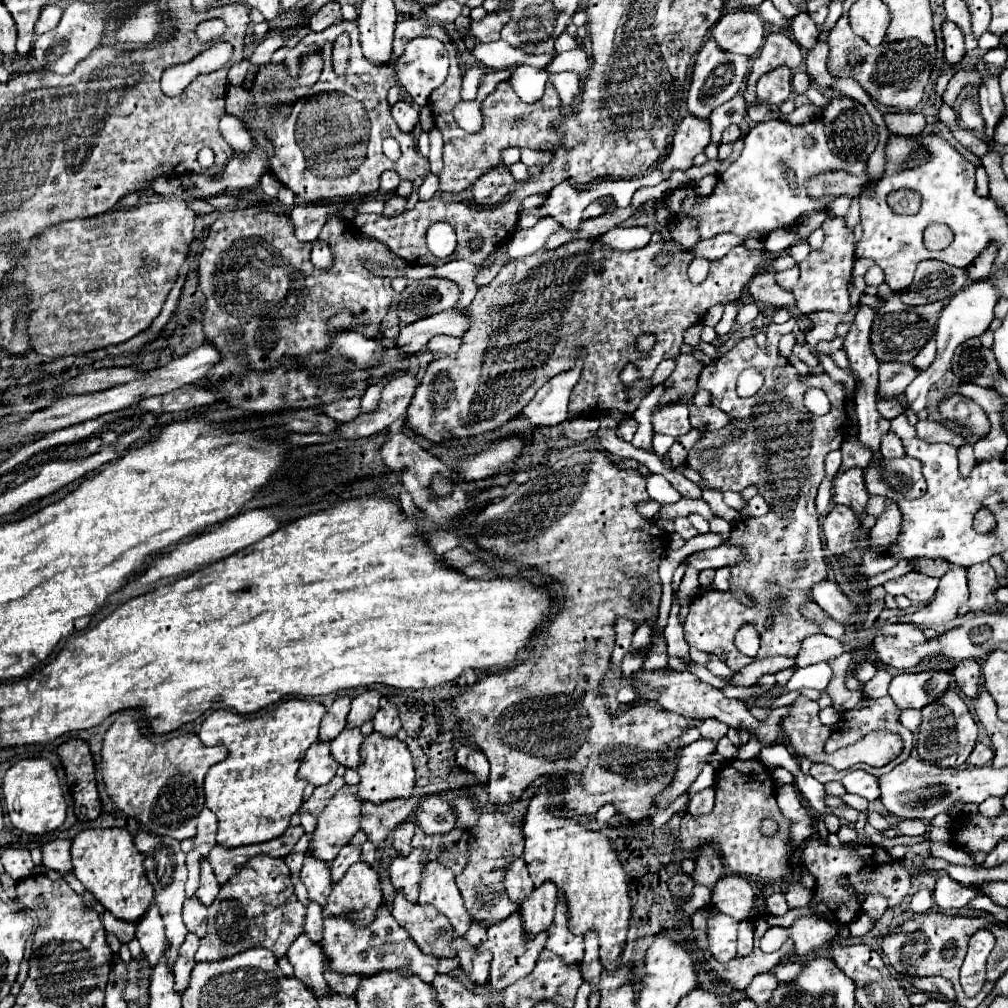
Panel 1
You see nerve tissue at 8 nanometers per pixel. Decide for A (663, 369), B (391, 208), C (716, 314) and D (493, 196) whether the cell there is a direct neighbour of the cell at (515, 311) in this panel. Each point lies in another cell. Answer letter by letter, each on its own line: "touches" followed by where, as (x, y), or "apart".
A: touches (657, 366)
B: apart
C: touches (711, 307)
D: apart

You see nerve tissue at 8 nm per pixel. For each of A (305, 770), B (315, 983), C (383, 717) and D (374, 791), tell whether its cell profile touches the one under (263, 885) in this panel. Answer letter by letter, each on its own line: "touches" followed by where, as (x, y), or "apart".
A: apart
B: touches (291, 944)
C: apart
D: apart

